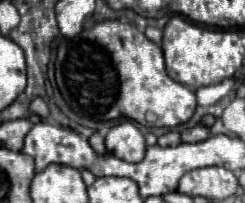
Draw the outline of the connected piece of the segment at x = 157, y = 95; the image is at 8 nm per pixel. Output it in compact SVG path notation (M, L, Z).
M112 19L100 21L94 27L84 29L80 35L76 35L76 39L68 39L62 49L58 45L56 83L70 109L94 121L126 117L146 127L176 127L180 123L186 123L196 109L194 91L168 77L164 69L162 49L154 41L150 41L142 31L138 31L136 25Z

